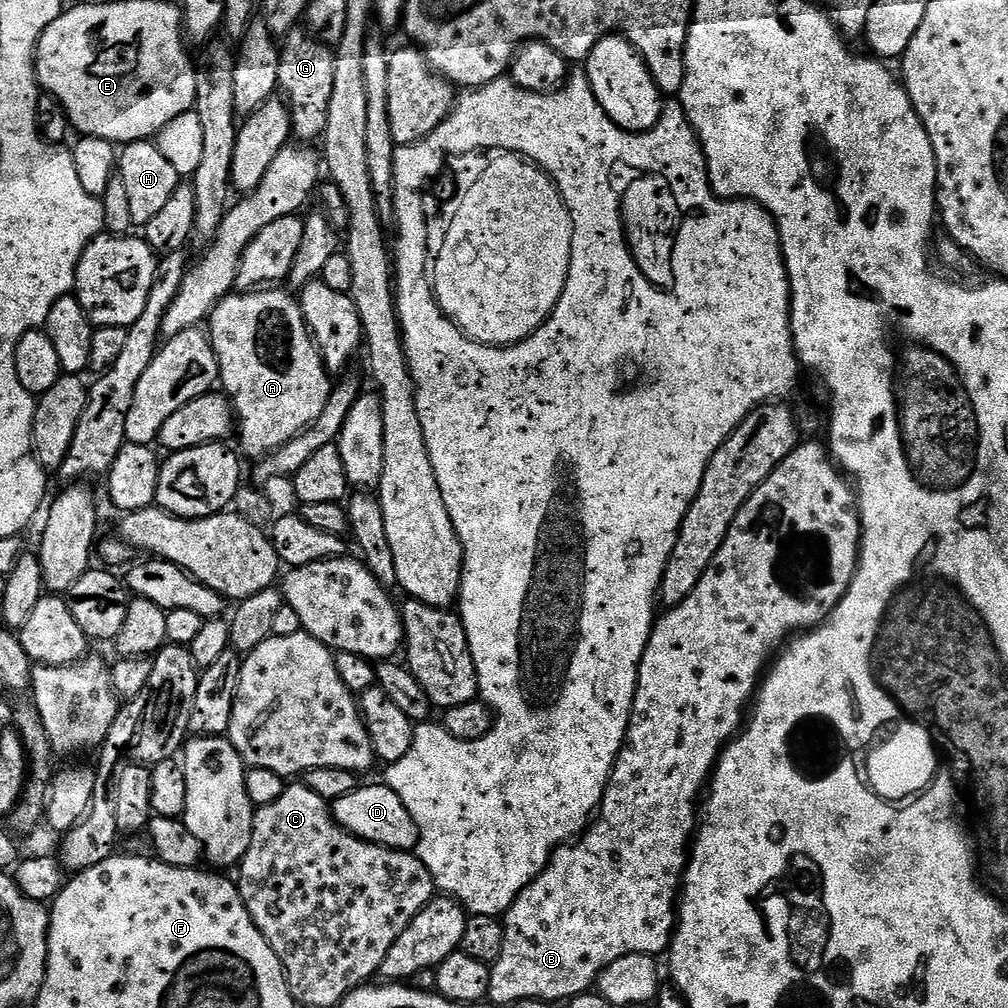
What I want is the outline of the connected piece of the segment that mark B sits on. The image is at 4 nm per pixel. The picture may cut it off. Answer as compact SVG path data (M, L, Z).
M797 444L795 450L754 490L754 494L742 506L742 510L734 518L730 530L726 534L726 542L722 542L722 550L714 554L714 562L702 574L702 582L690 590L690 594L677 608L667 609L653 623L652 633L648 639L646 650L640 659L640 673L636 679L636 693L632 703L632 720L628 724L628 738L616 765L608 779L601 802L594 819L579 838L561 844L550 862L518 894L518 898L504 913L504 941L502 954L490 965L490 990L488 1000L496 1004L514 1006L519 1000L538 998L553 1002L567 1002L573 996L581 996L599 981L602 970L610 966L610 962L618 962L618 958L626 958L626 954L642 954L653 958L667 953L672 942L672 933L676 930L678 919L678 897L682 891L682 877L690 859L690 845L698 827L698 801L710 780L710 773L715 769L717 760L724 750L724 745L741 731L746 720L746 705L755 697L758 685L769 667L770 661L783 649L789 638L803 633L805 630L817 628L827 620L829 614L842 602L846 590L852 585L856 573L856 563L860 561L860 510L858 493L850 483L849 477L834 463L829 449L820 444Z

